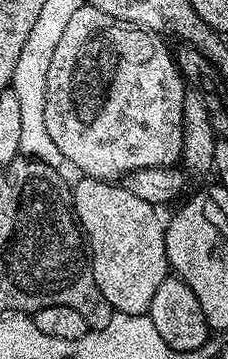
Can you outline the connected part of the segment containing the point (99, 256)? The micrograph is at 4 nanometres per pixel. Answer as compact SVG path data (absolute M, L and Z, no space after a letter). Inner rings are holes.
M85 176L79 177L79 179L79 182L77 183L75 181L72 186L74 217L77 218L85 241L88 243L88 257L90 259L90 267L92 268L92 276L96 280L96 288L100 288L104 300L108 300L108 304L117 313L149 314L152 296L156 296L156 288L160 288L160 284L164 284L164 280L171 273L170 261L166 255L166 226L164 222L158 219L159 211L152 204L148 204L148 200L139 200L137 196L132 196L132 192L128 192L128 188L124 188L117 181L107 180L105 178L88 178Z

